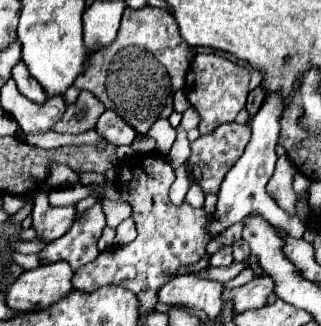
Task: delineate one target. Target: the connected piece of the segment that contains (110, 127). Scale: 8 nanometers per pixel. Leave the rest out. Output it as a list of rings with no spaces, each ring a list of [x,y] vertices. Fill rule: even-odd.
[[[107,110],[101,118],[99,118],[99,122],[97,122],[97,126],[95,126],[95,132],[99,134],[99,136],[103,136],[107,142],[111,142],[111,144],[115,144],[115,146],[129,146],[133,140],[135,140],[135,130],[123,120],[123,118],[119,118],[115,112],[111,112],[111,110]]]

